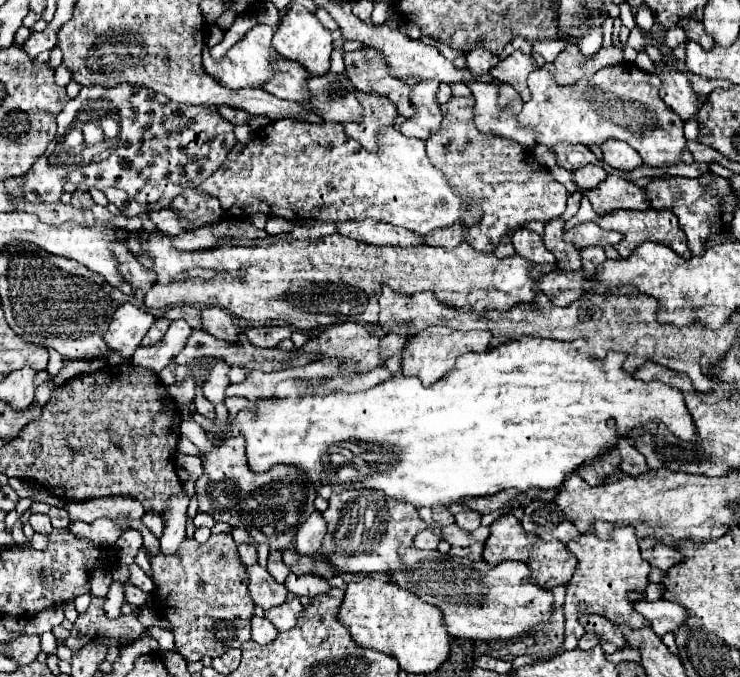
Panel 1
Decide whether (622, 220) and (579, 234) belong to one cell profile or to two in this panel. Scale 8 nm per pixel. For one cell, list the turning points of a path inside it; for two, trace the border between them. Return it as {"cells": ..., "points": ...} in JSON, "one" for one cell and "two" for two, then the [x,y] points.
{"cells":"two","points":[[570,229],[574,225],[593,221],[602,229],[617,231],[623,235],[622,241],[614,246]]}

